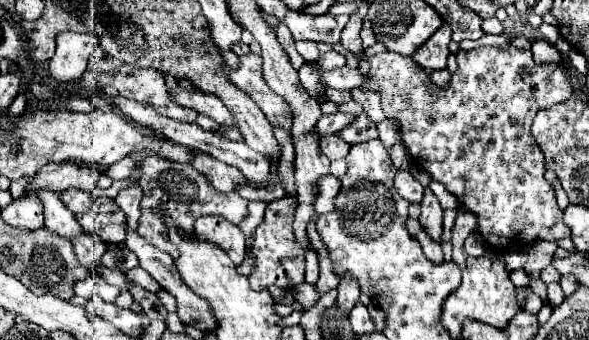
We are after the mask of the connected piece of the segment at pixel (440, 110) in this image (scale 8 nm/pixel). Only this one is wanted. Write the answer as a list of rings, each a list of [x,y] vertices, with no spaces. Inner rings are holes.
[[[480,46],[480,48],[474,48],[474,50],[460,50],[456,54],[456,60],[458,60],[458,70],[456,74],[452,76],[450,84],[444,86],[444,88],[438,88],[430,82],[430,76],[426,70],[422,70],[418,64],[414,64],[412,58],[402,58],[400,54],[396,52],[382,52],[382,54],[376,54],[372,58],[364,58],[368,62],[368,72],[366,72],[366,82],[362,84],[362,90],[364,92],[378,92],[380,98],[382,98],[382,110],[386,114],[386,118],[390,120],[396,120],[400,124],[400,132],[402,132],[402,140],[410,152],[410,156],[414,158],[414,162],[418,166],[422,166],[430,176],[432,180],[436,182],[442,182],[448,192],[452,192],[460,204],[464,208],[468,208],[470,212],[474,212],[478,216],[478,226],[476,230],[484,236],[484,240],[498,248],[498,246],[526,246],[530,242],[536,242],[536,240],[548,240],[548,242],[554,242],[558,238],[564,238],[564,236],[570,236],[570,228],[562,222],[562,210],[556,206],[556,198],[554,198],[554,190],[552,190],[552,184],[546,182],[544,178],[544,172],[546,172],[546,166],[544,166],[544,158],[542,158],[542,150],[538,148],[538,144],[534,142],[534,136],[530,134],[530,128],[532,128],[532,122],[534,122],[534,116],[538,114],[538,110],[546,108],[546,106],[552,106],[556,102],[562,102],[566,98],[570,98],[570,84],[564,76],[564,72],[560,70],[558,64],[536,64],[532,60],[532,52],[530,50],[516,50],[516,48],[510,48],[510,46]]]

